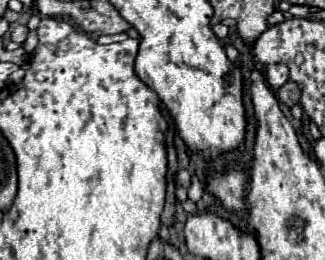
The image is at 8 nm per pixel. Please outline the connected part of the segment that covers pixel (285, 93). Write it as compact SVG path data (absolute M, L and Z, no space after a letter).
M287 81L279 91L277 91L279 99L287 105L287 107L293 107L299 103L299 97L301 97L301 91L299 91L299 85L293 83L293 81Z

